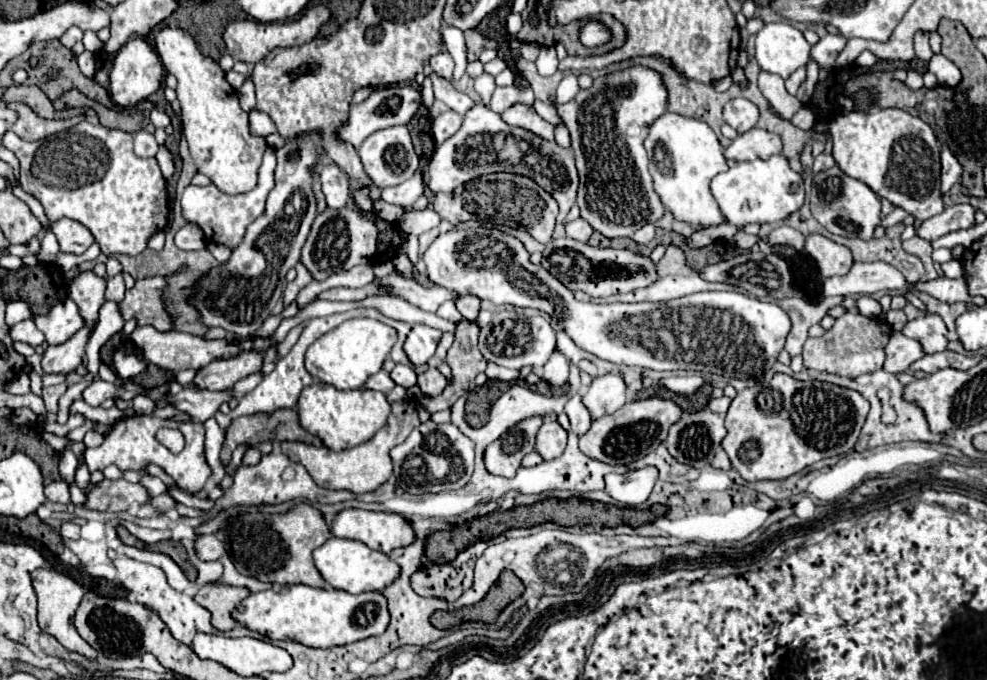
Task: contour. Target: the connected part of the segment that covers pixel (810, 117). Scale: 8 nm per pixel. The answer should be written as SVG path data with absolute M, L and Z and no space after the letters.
M806 106L801 107L801 109L791 119L791 123L794 126L804 131L810 130L815 121L815 114Z

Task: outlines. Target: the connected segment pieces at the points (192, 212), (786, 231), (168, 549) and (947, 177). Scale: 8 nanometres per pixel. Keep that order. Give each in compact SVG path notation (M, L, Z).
M267 147L265 155L263 155L263 163L259 167L259 181L257 181L257 187L253 191L239 193L239 195L227 195L227 193L219 191L215 185L207 185L207 187L189 185L181 197L183 219L189 223L197 223L203 229L207 241L209 241L209 227L211 227L211 241L213 243L221 243L221 245L227 245L231 249L237 247L239 239L243 239L243 231L247 229L247 223L255 221L265 211L267 195L269 195L271 187L275 185L273 171L275 171L275 151L271 147Z
M781 225L767 235L767 243L769 245L789 245L789 247L795 247L801 251L805 245L805 237L797 229L793 229L789 225Z
M159 541L157 545L153 545L153 547L149 547L149 549L161 551L161 553L165 553L165 555L169 555L169 557L183 569L183 573L187 575L189 581L195 581L195 579L197 579L197 571L195 571L195 567L189 563L187 553L185 553L185 549L183 549L183 545L181 545L179 541Z
M945 147L941 151L941 193L949 193L949 189L961 179L963 167L959 165L959 161L951 155L951 151Z

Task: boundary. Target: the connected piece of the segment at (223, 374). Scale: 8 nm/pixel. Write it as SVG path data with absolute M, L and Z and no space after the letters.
M239 351L235 357L229 359L215 359L205 365L193 383L199 387L207 387L211 391L231 389L239 379L245 379L251 373L257 373L263 365L263 353L259 351Z

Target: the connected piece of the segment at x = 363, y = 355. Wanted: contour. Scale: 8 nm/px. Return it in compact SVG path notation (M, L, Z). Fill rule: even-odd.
M369 317L347 319L333 331L319 337L307 349L305 367L313 377L337 389L343 389L343 391L361 389L371 375L381 371L383 361L395 343L397 343L397 331L393 327Z

